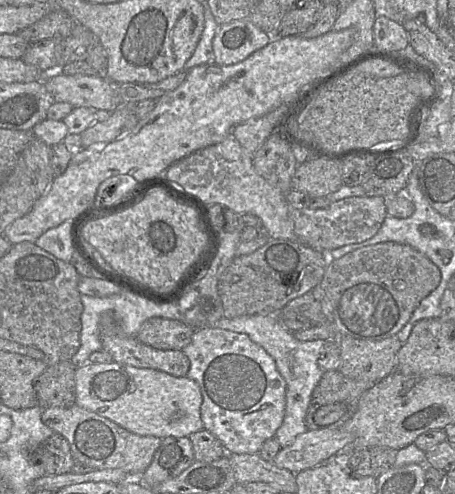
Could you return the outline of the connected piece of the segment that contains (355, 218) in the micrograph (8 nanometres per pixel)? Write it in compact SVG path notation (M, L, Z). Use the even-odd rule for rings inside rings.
M379 196L347 197L321 209L295 208L289 205L289 215L298 241L323 252L372 238L388 216L385 198Z

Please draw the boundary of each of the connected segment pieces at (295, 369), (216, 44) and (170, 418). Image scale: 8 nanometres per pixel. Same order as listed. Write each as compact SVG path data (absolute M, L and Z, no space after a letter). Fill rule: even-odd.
M246 315L236 318L222 317L212 327L246 334L254 343L260 345L275 361L276 367L286 382L286 406L284 419L275 434L281 448L284 448L304 433L307 428L305 417L312 393L319 383L323 371L318 365L318 358L325 343L324 340L299 341L294 332L284 328L277 315Z
M249 18L218 25L212 44L213 60L219 65L236 64L272 40L271 35L254 25Z
M116 361L110 363L87 363L75 371L76 404L88 411L105 417L124 429L140 436L189 437L203 430L200 416L202 394L198 384L188 378L175 377L160 370L137 368Z

